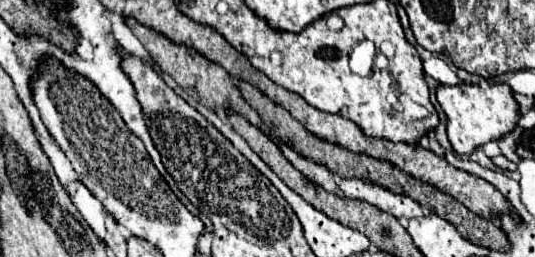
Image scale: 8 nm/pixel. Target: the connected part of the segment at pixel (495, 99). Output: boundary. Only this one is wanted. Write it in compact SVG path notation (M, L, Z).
M475 84L439 86L437 102L447 114L447 138L457 154L469 154L489 140L503 138L519 120L519 104L515 102L511 88L505 84L493 84L485 88Z

